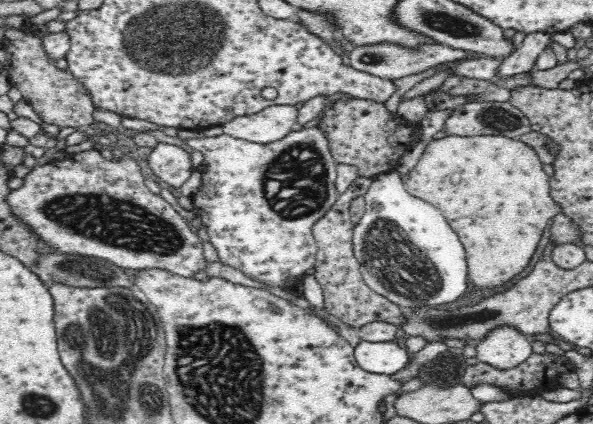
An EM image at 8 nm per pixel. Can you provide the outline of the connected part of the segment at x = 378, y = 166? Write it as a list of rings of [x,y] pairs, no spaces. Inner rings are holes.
[[[354,97],[340,98],[327,105],[318,125],[328,137],[328,146],[337,164],[357,166],[360,175],[372,178],[383,172],[394,171],[402,155],[413,147],[411,136],[416,130],[421,131],[419,125],[406,122],[398,116],[395,119],[390,117],[384,104]]]

